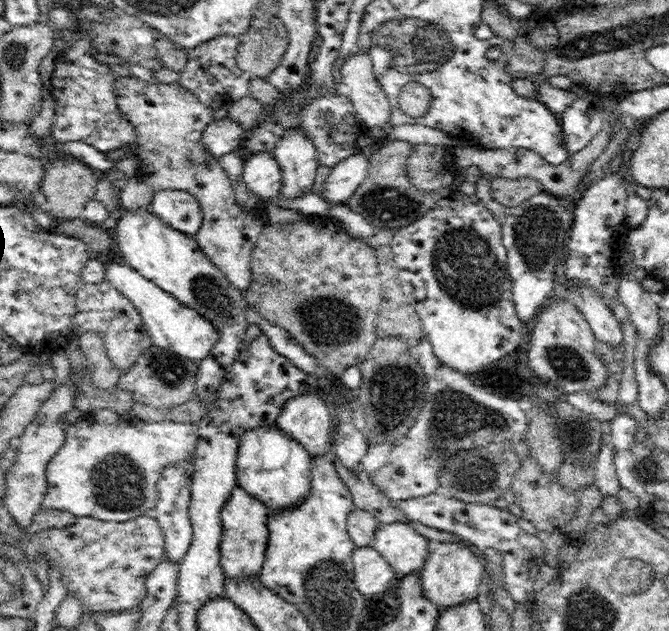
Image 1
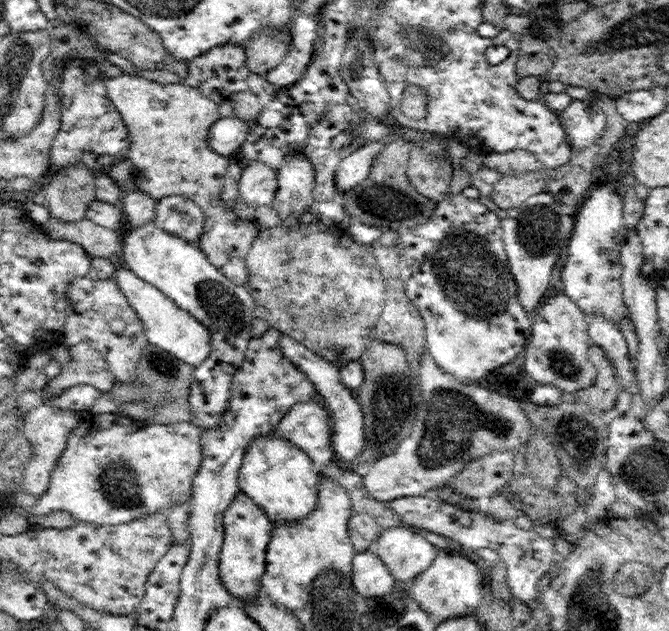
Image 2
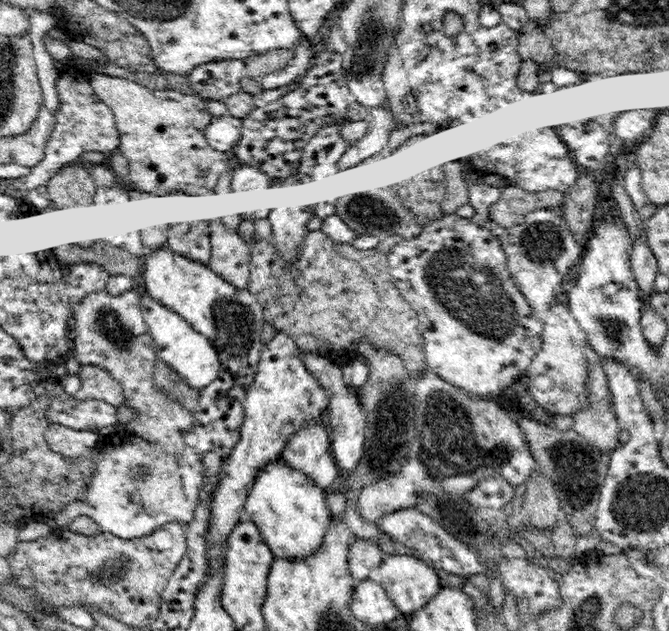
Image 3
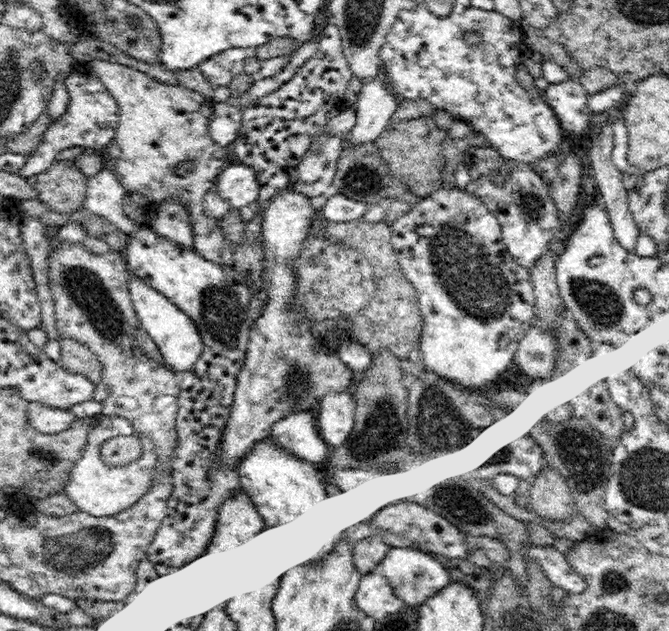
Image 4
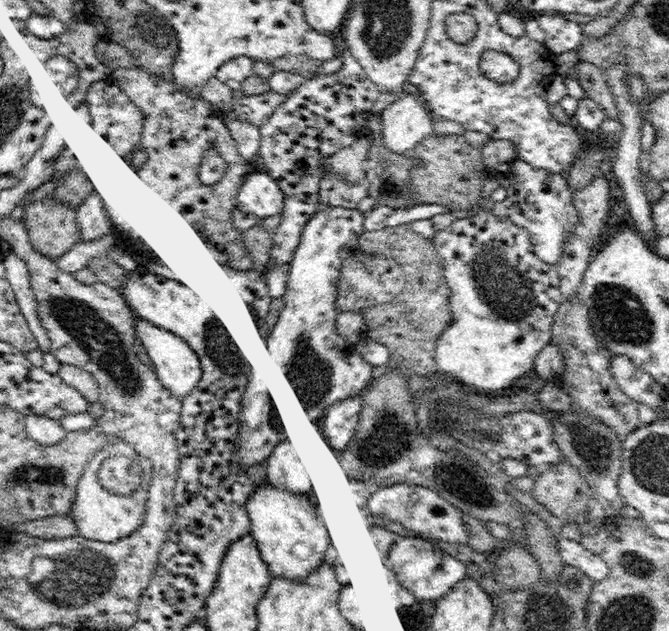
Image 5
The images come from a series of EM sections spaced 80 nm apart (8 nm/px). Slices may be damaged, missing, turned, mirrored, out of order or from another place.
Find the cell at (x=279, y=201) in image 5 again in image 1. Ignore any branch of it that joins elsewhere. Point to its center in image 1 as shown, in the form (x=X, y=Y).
(x=262, y=175)

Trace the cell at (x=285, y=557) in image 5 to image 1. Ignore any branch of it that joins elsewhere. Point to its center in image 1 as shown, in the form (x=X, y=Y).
(x=271, y=465)

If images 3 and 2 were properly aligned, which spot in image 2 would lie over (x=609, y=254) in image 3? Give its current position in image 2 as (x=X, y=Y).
(x=598, y=233)

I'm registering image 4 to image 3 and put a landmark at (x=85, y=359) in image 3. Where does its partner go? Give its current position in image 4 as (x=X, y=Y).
(x=65, y=329)

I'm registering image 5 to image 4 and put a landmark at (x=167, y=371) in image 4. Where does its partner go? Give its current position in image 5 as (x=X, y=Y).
(x=167, y=388)

